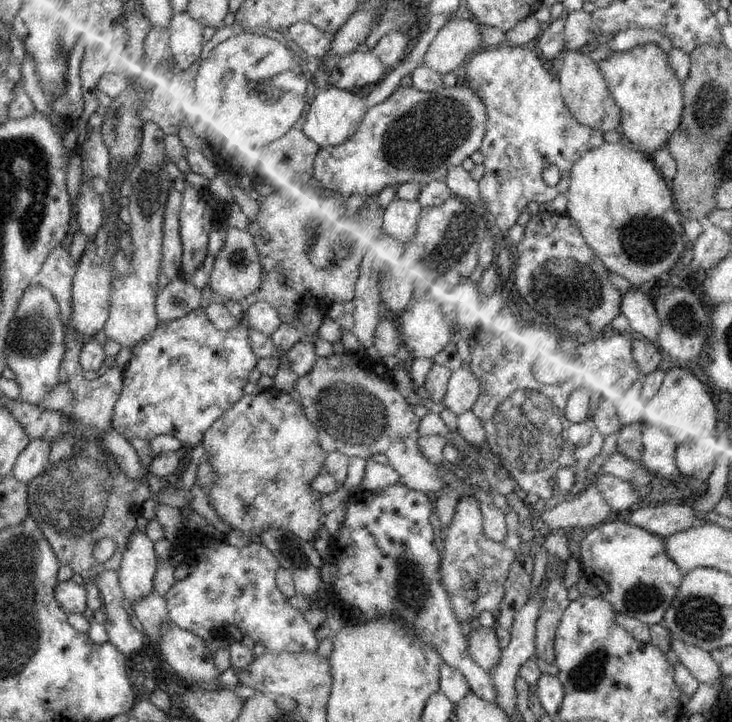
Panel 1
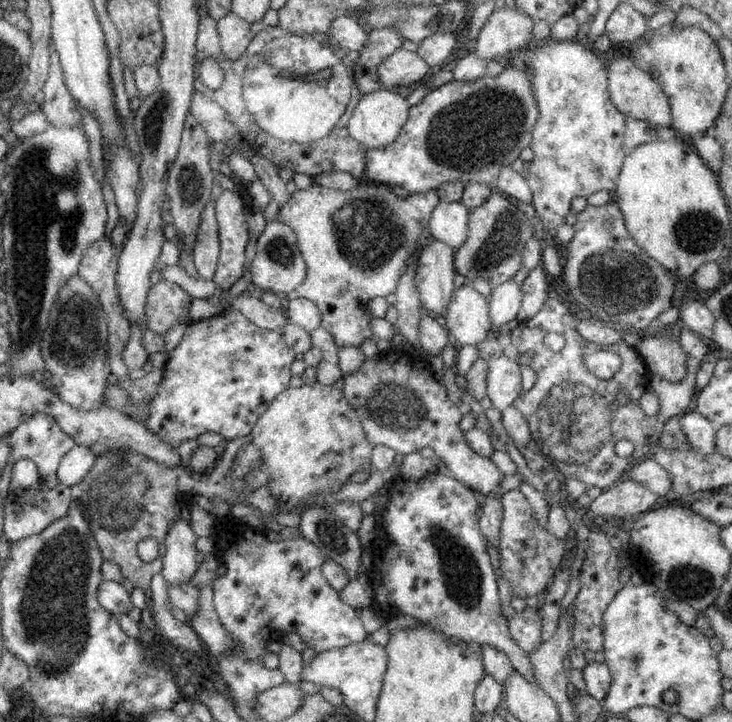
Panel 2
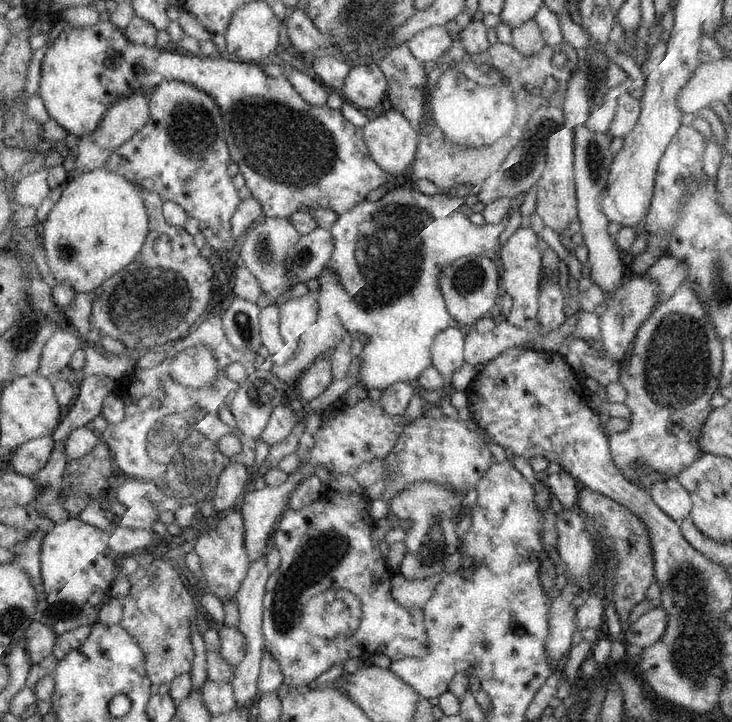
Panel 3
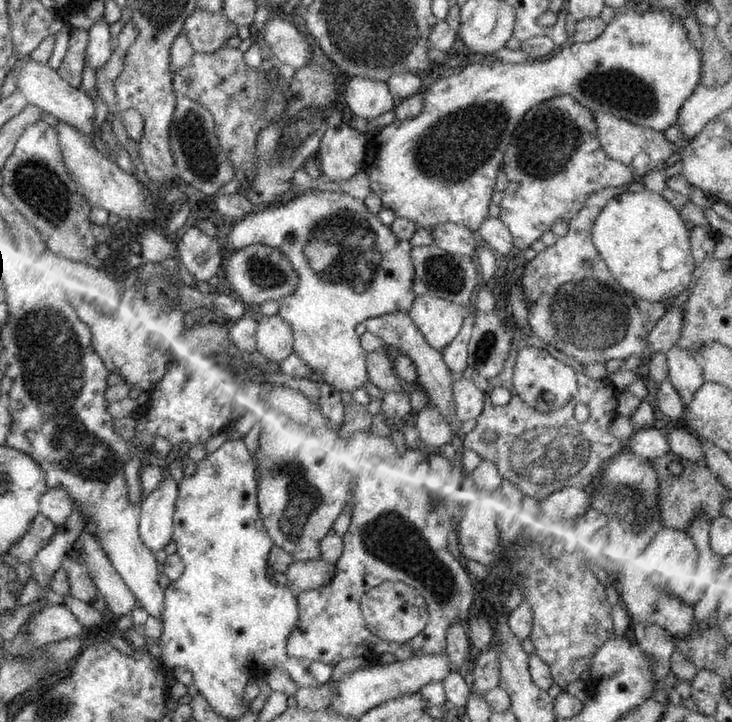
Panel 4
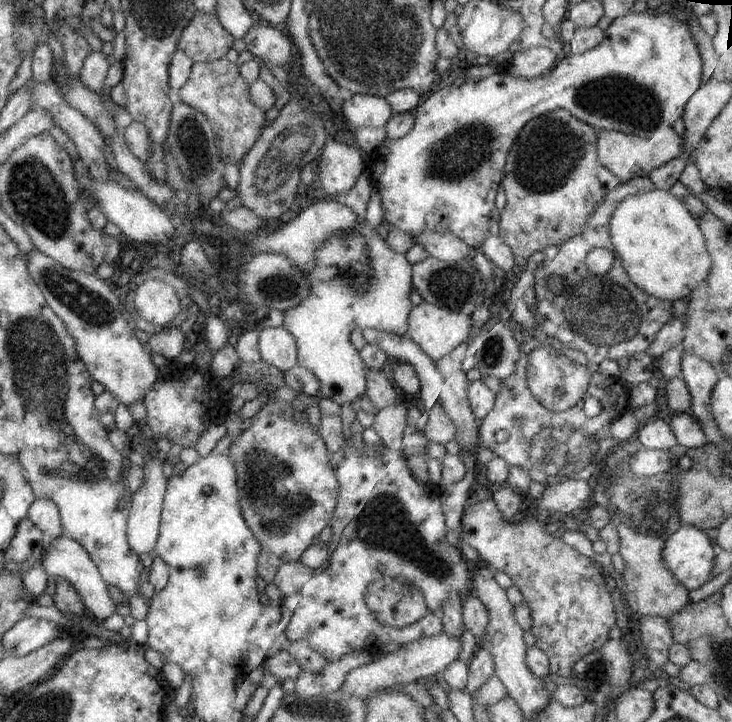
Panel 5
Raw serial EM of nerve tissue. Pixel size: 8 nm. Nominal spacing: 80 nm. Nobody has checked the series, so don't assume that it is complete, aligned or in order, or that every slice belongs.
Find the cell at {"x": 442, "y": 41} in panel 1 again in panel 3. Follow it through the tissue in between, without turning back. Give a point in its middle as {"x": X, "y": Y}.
{"x": 253, "y": 34}

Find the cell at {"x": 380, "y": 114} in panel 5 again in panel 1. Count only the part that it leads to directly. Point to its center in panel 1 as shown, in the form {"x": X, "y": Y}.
{"x": 356, "y": 69}

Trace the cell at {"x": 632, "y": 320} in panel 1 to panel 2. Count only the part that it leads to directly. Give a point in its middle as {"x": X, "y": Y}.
{"x": 694, "y": 316}

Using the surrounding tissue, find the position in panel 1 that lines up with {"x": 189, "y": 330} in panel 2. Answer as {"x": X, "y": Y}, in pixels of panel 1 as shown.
{"x": 147, "y": 334}

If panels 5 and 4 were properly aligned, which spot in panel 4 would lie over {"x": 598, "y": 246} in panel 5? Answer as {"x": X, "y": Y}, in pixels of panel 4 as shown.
{"x": 587, "y": 251}

